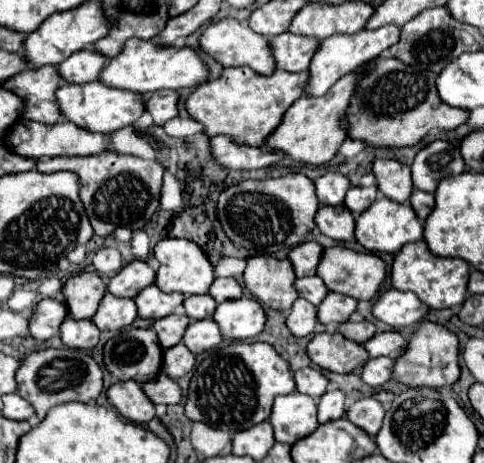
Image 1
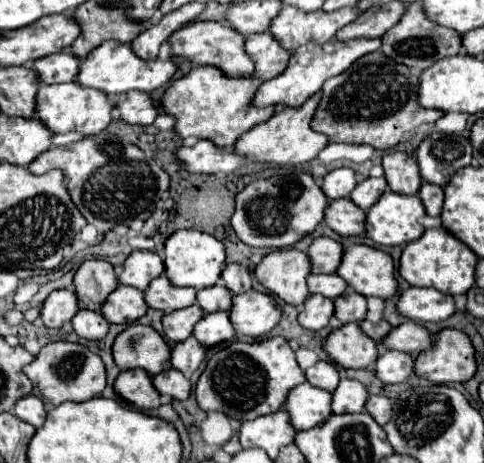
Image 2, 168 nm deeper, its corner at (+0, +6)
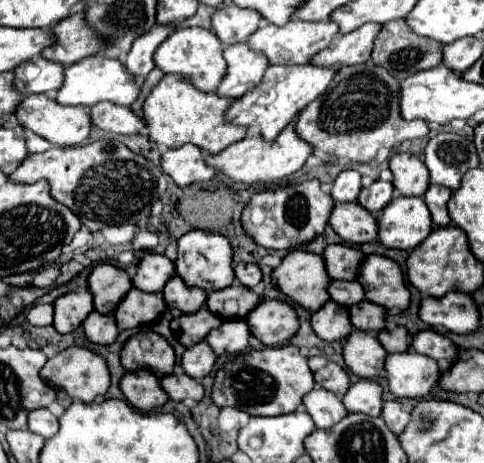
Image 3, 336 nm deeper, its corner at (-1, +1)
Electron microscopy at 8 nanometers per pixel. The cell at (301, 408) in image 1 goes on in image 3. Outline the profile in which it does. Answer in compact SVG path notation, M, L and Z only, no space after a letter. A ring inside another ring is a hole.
M313 388L311 392L307 392L307 396L303 396L303 406L311 414L315 428L319 430L331 428L347 414L341 400L325 388Z

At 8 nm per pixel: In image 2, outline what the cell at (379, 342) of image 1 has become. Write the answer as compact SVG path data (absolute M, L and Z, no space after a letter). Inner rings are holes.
M404 321L402 325L394 327L388 337L382 341L388 349L406 351L406 353L422 353L426 349L432 349L432 335L416 321Z

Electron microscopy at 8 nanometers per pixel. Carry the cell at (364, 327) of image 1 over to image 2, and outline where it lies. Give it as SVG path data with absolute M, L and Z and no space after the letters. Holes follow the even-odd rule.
M368 319L366 321L362 321L360 323L360 329L368 335L368 337L372 337L376 343L380 343L388 333L390 333L390 329L392 329L392 325L388 323L388 321L380 321L380 323L370 323Z

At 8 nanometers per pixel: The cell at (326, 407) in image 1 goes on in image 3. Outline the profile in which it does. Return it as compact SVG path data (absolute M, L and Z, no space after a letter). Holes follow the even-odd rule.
M359 380L343 396L343 406L349 412L363 412L369 416L379 416L381 412L381 386L371 380Z

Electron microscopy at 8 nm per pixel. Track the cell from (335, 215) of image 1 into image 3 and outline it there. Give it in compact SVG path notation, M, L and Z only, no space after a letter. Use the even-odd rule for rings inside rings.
M337 202L331 212L329 224L349 244L365 244L377 238L375 216L357 202Z

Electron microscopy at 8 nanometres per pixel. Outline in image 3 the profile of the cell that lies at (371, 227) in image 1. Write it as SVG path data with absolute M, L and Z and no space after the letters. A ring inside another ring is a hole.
M397 196L381 210L379 242L385 248L413 250L433 230L431 214L423 198Z

